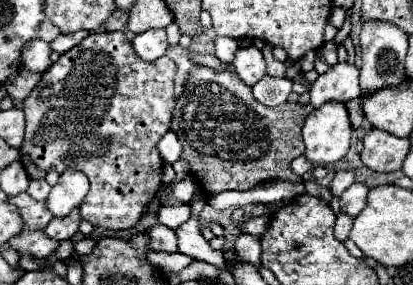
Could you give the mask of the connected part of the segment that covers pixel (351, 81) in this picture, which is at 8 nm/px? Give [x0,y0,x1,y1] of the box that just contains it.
[311,62,361,108]

